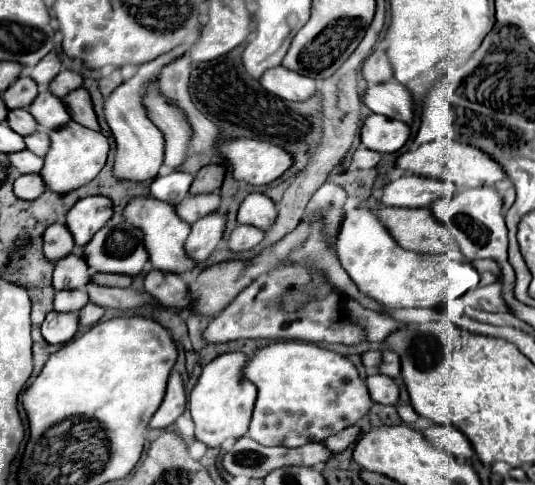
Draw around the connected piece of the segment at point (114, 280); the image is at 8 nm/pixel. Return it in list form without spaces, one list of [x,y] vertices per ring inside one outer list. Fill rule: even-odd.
[[[94,274],[92,280],[100,286],[118,286],[118,288],[128,288],[132,284],[132,276],[126,276],[126,274]]]

